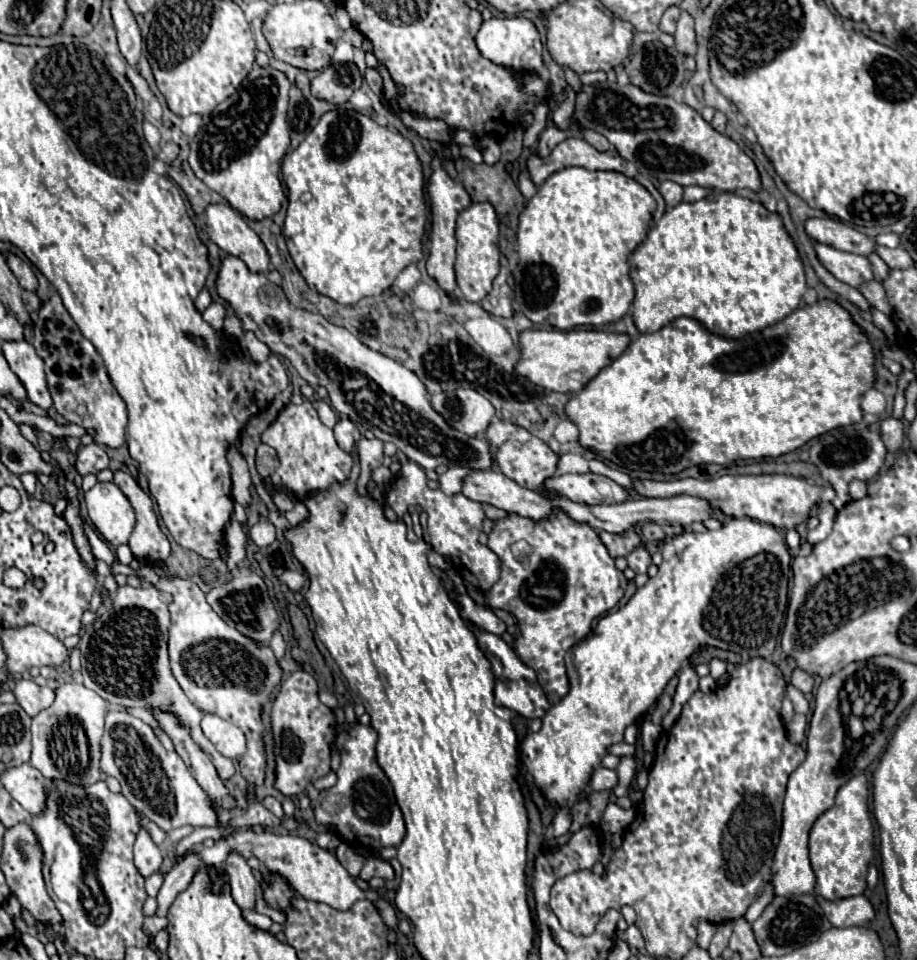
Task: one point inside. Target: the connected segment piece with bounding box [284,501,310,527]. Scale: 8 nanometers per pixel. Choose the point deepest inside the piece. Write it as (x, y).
(300, 513)

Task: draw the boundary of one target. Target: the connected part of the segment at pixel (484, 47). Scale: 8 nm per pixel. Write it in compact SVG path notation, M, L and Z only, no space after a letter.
M506 17L506 19L490 19L484 21L476 35L478 51L496 65L512 69L516 73L540 73L544 69L542 63L542 41L532 21L524 17Z

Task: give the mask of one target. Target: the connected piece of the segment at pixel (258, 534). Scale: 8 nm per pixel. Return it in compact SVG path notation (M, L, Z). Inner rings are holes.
M256 523L250 527L250 541L258 547L268 547L276 539L276 529L272 523Z

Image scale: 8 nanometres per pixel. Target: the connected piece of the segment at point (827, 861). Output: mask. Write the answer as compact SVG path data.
M864 775L852 777L836 795L832 809L822 813L810 829L810 861L816 873L814 893L826 901L862 895L866 889L864 875L874 855L874 833L868 813L868 783Z

